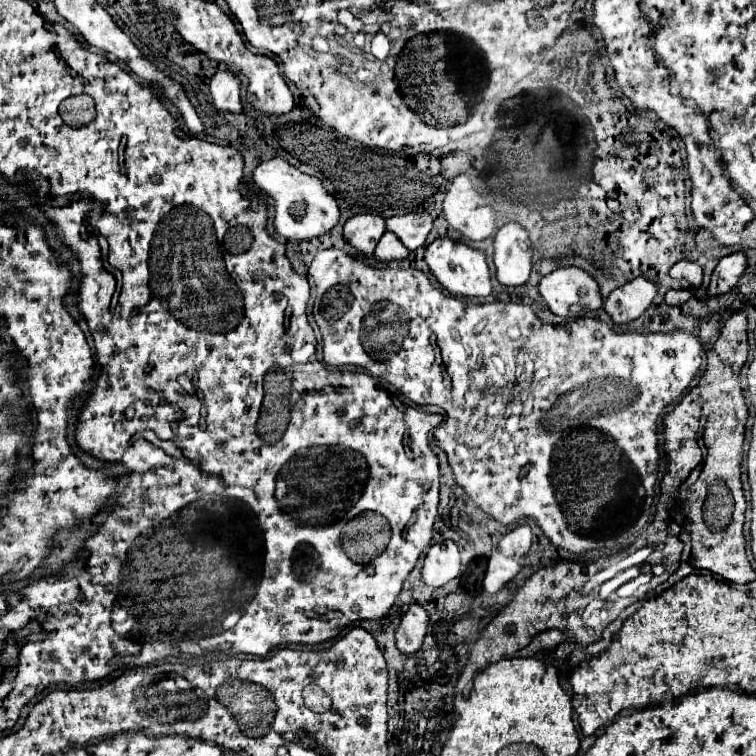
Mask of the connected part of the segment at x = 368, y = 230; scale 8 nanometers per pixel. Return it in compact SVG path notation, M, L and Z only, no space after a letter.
M357 214L343 226L343 238L363 256L371 256L379 238L385 232L383 218L377 214Z

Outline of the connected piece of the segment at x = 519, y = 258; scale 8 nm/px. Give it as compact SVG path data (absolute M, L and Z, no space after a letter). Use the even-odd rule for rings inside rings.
M509 222L497 230L497 234L493 236L493 262L497 268L495 276L499 284L521 286L527 282L529 272L531 272L531 242L523 226L519 226L517 222Z

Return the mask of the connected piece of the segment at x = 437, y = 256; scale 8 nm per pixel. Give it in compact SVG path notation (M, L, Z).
M437 238L425 248L425 262L437 282L453 296L479 298L491 294L491 274L485 262L485 254L481 250L473 250L465 244L457 244L451 238Z

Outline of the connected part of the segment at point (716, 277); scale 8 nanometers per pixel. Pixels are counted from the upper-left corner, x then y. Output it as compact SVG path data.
M735 252L735 254L721 258L719 264L713 270L707 294L719 296L719 294L729 292L739 282L739 276L743 274L745 266L747 266L747 258L745 258L743 252Z

